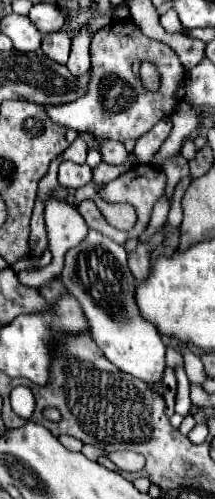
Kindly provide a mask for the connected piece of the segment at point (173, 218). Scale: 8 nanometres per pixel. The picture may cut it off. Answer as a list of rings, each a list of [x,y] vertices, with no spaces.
[[[185,177],[185,179],[177,185],[175,195],[172,197],[170,210],[166,221],[166,223],[172,227],[179,227],[182,222],[183,211],[181,207],[181,200],[183,198],[183,193],[185,193],[185,189],[189,187],[189,181],[191,181],[191,179],[189,179],[189,177]]]

